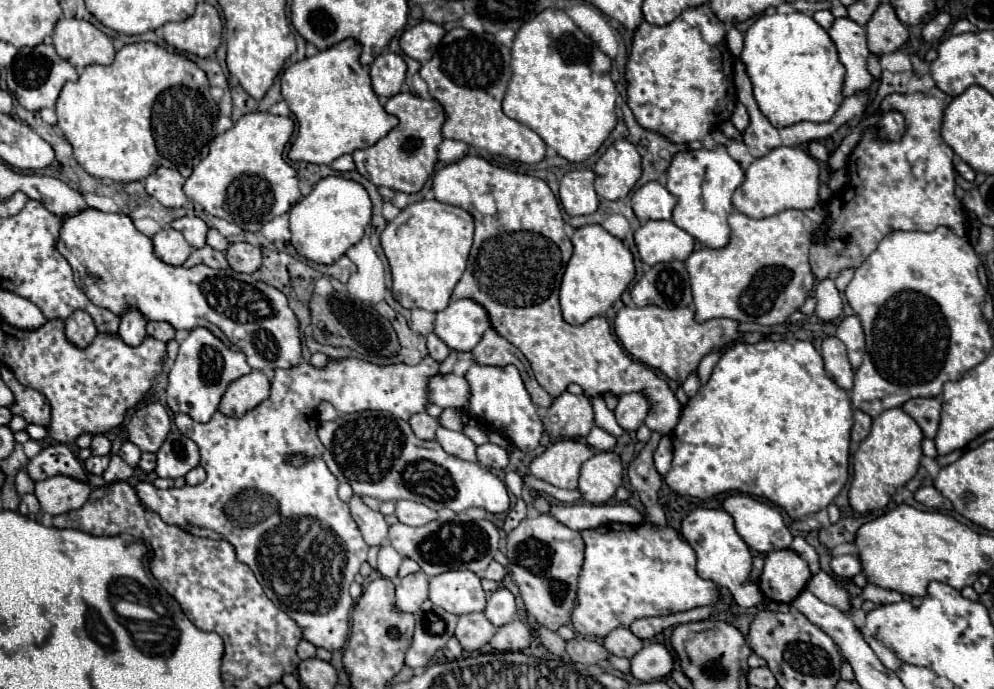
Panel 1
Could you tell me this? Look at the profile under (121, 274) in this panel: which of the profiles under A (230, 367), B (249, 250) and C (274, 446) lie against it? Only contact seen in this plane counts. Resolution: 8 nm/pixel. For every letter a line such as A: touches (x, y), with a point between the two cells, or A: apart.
A: touches (243, 352)
B: touches (240, 272)
C: touches (289, 367)

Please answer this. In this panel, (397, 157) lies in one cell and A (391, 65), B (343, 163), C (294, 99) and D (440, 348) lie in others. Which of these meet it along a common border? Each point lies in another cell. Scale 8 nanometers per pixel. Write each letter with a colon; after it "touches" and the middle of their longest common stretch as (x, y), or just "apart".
A: touches (394, 94)
B: touches (354, 161)
C: touches (386, 134)
D: apart

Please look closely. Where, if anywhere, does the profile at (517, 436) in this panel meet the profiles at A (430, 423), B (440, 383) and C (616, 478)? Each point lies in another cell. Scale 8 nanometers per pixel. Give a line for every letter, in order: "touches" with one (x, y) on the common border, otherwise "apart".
A: apart
B: touches (468, 391)
C: apart

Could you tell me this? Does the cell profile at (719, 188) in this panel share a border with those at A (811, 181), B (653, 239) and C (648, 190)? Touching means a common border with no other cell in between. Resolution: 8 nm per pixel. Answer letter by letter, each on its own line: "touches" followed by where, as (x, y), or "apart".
A: touches (735, 190)
B: touches (683, 229)
C: touches (671, 194)

